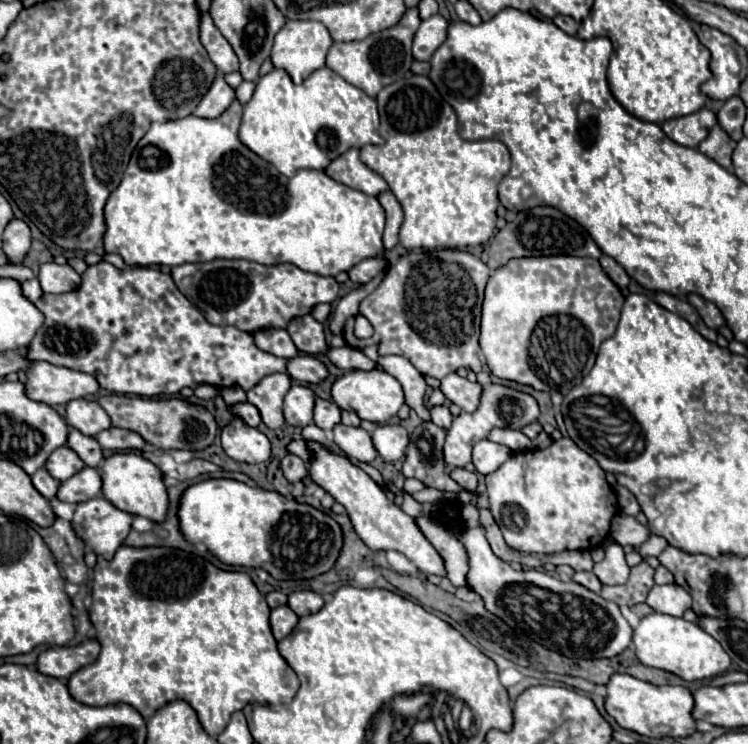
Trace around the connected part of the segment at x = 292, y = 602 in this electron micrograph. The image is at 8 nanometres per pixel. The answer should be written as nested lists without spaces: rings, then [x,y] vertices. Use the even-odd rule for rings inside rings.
[[[298,590],[288,594],[288,606],[298,614],[298,616],[306,616],[306,614],[314,614],[322,608],[324,598],[312,590]]]

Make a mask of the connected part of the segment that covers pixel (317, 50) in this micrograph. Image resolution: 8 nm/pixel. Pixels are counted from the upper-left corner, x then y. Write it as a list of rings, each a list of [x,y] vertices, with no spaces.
[[[288,20],[284,28],[276,34],[274,38],[274,48],[272,48],[272,62],[276,68],[284,68],[290,78],[300,84],[304,82],[314,70],[320,70],[326,66],[326,54],[330,46],[334,44],[332,36],[328,34],[328,28],[322,22],[316,20]]]

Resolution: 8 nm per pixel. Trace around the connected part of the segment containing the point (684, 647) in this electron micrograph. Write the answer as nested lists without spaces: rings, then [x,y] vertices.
[[[654,612],[642,618],[640,626],[634,630],[634,652],[642,664],[672,672],[680,676],[682,680],[714,678],[726,672],[732,664],[726,650],[710,634],[706,634],[698,624],[686,622],[684,618],[660,614],[660,612]]]

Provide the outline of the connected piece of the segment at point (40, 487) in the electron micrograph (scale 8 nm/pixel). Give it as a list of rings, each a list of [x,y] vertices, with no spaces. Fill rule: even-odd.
[[[40,468],[40,470],[32,476],[32,484],[34,484],[36,490],[38,490],[44,498],[48,498],[48,500],[54,500],[54,498],[56,498],[56,490],[60,488],[60,482],[54,480],[54,478],[48,474],[48,470],[44,470],[44,468]]]

